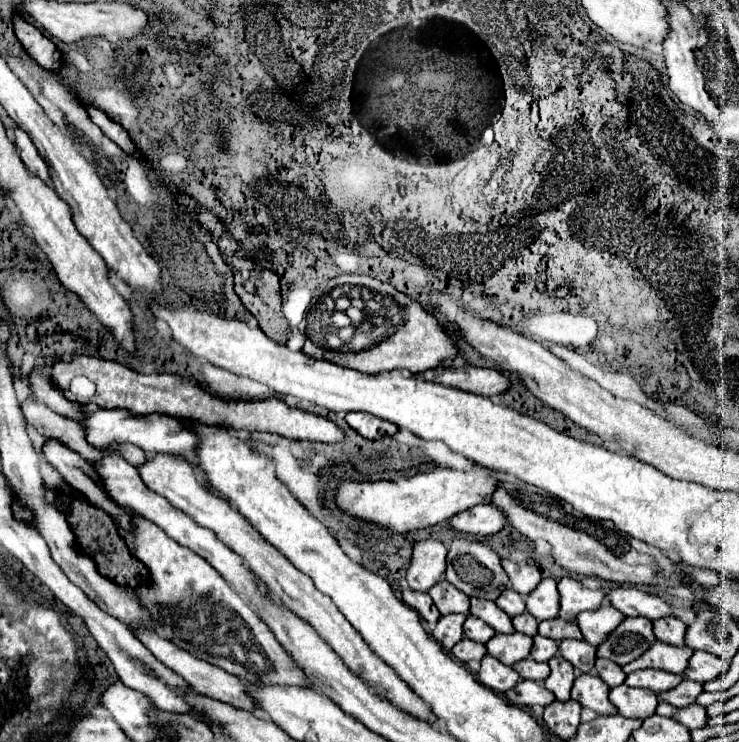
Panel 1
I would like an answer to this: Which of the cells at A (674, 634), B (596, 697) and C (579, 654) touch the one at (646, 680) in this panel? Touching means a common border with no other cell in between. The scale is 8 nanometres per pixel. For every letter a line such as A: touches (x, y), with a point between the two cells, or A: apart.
A: apart
B: apart
C: apart

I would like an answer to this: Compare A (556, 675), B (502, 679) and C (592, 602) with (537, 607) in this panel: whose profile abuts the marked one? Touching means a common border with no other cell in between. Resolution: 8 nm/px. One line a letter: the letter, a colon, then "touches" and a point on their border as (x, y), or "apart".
A: apart
B: apart
C: touches (558, 597)

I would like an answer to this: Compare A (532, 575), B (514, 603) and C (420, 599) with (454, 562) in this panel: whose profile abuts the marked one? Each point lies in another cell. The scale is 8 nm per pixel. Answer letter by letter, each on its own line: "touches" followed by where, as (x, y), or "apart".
A: touches (505, 571)
B: touches (501, 592)
C: apart

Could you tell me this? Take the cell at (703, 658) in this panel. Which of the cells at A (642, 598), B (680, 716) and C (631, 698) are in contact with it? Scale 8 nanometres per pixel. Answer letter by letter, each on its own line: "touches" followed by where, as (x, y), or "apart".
A: apart
B: apart
C: apart

